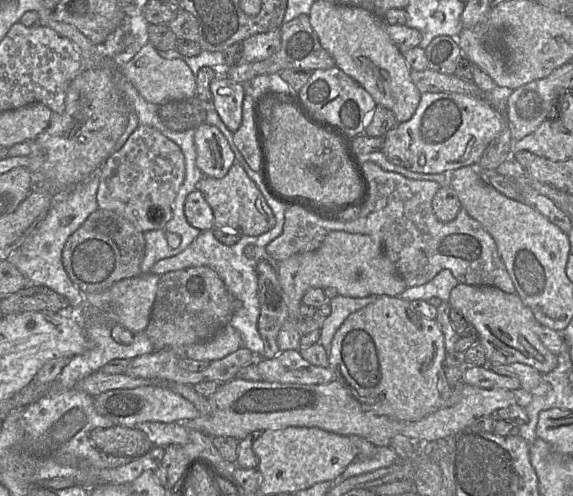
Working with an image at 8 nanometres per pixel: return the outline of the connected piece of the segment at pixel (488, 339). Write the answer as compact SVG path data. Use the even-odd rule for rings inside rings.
M459 283L451 290L449 302L453 310L461 313L477 329L488 362L522 363L535 368L541 374L547 374L556 368L557 356L533 332L533 325L538 322L516 293L509 294L494 286Z

